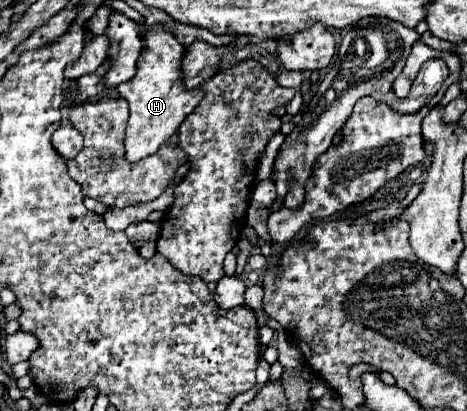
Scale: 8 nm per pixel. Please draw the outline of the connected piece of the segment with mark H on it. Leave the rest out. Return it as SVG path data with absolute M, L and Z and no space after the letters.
M161 25L147 27L145 47L137 61L137 73L133 79L121 83L117 87L119 95L129 103L129 123L125 131L125 159L129 163L139 163L141 159L153 155L161 145L169 143L177 133L183 119L197 107L201 101L201 91L187 91L181 87L181 55L185 49L177 43L177 39L165 31Z

